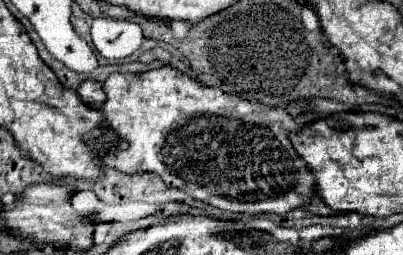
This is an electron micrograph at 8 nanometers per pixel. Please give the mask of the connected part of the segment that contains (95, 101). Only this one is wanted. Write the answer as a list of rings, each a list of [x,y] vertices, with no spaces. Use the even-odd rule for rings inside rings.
[[[85,80],[85,82],[81,82],[79,88],[77,88],[77,94],[81,96],[81,100],[83,100],[89,108],[97,108],[97,110],[99,110],[99,108],[103,106],[103,102],[105,102],[105,92],[103,92],[101,84],[95,82],[95,80]]]

